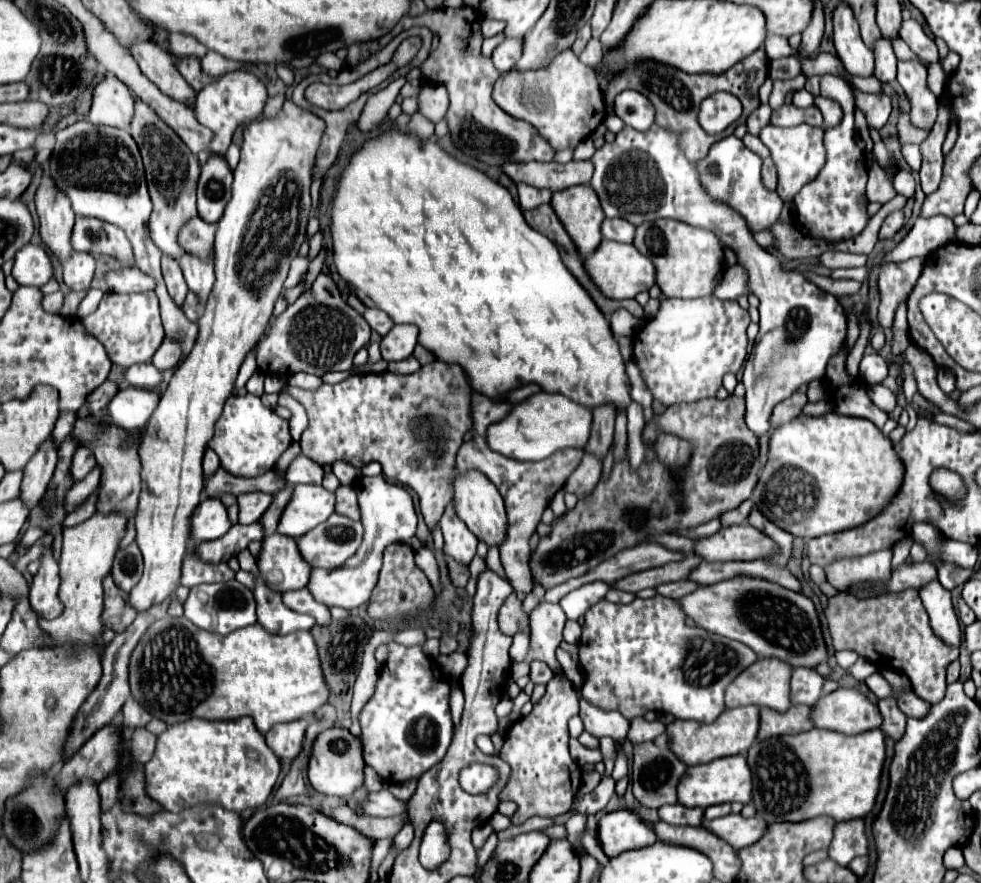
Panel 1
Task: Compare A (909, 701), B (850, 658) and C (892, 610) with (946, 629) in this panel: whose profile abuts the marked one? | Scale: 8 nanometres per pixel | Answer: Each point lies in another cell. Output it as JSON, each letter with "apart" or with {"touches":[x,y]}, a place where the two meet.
{"A":"apart","B":"apart","C":{"touches":[932,626]}}

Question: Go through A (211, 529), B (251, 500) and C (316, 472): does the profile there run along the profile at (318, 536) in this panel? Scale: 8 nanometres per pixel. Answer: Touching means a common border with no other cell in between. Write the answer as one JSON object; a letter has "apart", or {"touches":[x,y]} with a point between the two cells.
{"A":"apart","B":"apart","C":"apart"}

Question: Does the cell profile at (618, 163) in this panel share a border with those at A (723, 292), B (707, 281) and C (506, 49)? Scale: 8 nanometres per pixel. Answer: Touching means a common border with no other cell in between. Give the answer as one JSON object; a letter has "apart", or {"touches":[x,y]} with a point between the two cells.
{"A":{"touches":[746,276]},"B":{"touches":[687,224]},"C":"apart"}

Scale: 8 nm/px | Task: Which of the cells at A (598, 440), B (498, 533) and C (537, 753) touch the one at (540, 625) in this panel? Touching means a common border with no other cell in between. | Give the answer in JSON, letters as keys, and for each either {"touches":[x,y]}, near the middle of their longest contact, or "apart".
{"A":"apart","B":"apart","C":{"touches":[560,676]}}

